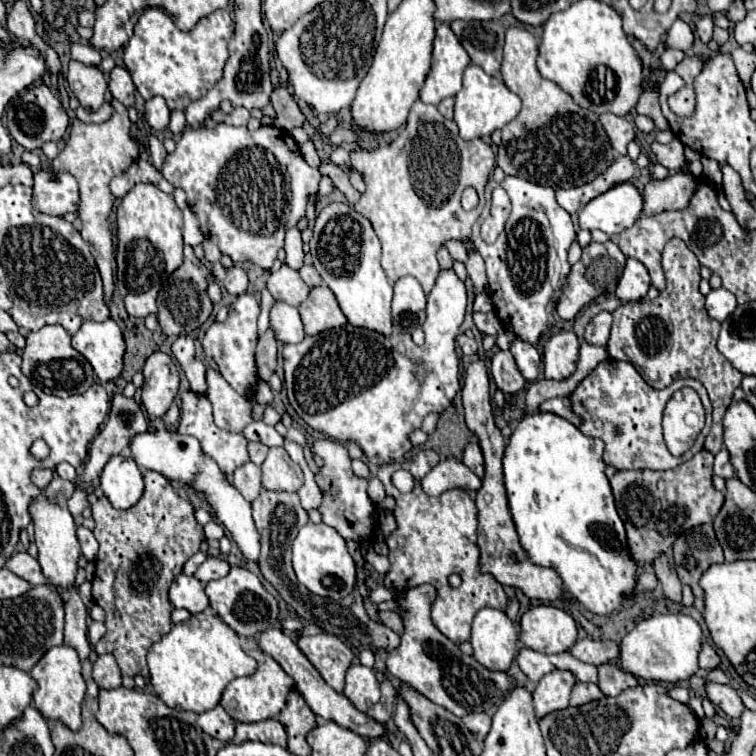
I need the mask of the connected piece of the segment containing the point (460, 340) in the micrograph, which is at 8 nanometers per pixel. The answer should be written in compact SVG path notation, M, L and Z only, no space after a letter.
M459 334L459 336L457 336L457 344L461 346L463 354L467 354L467 356L477 354L477 342L475 342L473 338L469 338L469 336L465 336L465 334Z

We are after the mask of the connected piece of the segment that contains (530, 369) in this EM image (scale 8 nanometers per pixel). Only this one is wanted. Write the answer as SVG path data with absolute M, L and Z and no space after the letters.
M511 340L511 354L513 354L521 374L525 376L525 380L527 382L535 380L539 374L539 364L541 364L541 356L539 356L537 348L523 340Z

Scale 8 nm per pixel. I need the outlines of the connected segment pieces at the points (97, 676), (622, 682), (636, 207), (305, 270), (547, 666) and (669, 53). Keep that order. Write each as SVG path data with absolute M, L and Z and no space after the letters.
M111 654L99 656L93 664L93 680L103 690L113 690L115 686L121 686L121 672Z
M601 664L599 666L599 688L605 696L619 696L623 690L631 688L631 686L637 686L639 680L621 670L619 666L611 666L611 664Z
M619 182L619 186L611 186L607 194L601 194L599 198L593 198L581 212L579 212L579 226L587 230L603 230L609 236L621 234L627 226L633 226L643 210L643 194L633 182Z
M303 266L303 268L299 270L299 274L301 274L303 282L305 282L309 288L313 288L313 286L321 286L321 284L323 284L319 272L317 272L313 266Z
M521 648L519 654L517 654L517 664L519 668L533 680L533 682L539 682L545 674L549 674L555 664L553 660L543 654L543 652L535 652L531 648Z
M667 48L663 52L663 56L661 56L661 68L675 68L681 60L683 60L683 52L681 50Z

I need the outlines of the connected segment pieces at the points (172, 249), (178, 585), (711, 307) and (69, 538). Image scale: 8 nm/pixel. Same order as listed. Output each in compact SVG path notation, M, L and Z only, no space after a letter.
M135 184L117 208L117 290L129 316L157 314L157 294L163 282L183 262L183 218L173 196L153 184Z
M179 574L169 588L169 600L175 608L185 608L191 614L199 614L209 608L209 598L203 590L203 582L195 576Z
M717 288L717 290L711 290L707 294L707 302L705 302L705 308L709 312L711 318L715 318L717 322L723 322L737 306L737 300L735 300L735 294L731 294L729 290L725 288Z
M41 496L31 504L31 518L35 522L35 544L39 548L37 560L41 564L43 576L49 580L49 584L55 592L59 588L73 588L81 548L79 548L79 540L77 540L77 534L75 534L77 526L75 526L71 512L57 506L57 504L51 504L45 496Z

